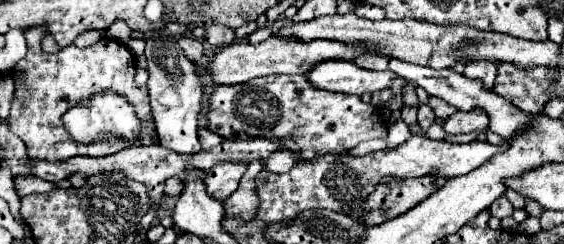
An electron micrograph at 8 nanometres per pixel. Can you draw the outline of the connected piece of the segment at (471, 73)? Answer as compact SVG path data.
M479 60L479 62L471 62L465 66L465 76L467 78L477 78L485 84L485 88L493 88L493 82L495 82L495 76L497 76L497 64L493 62L485 62L485 60Z

